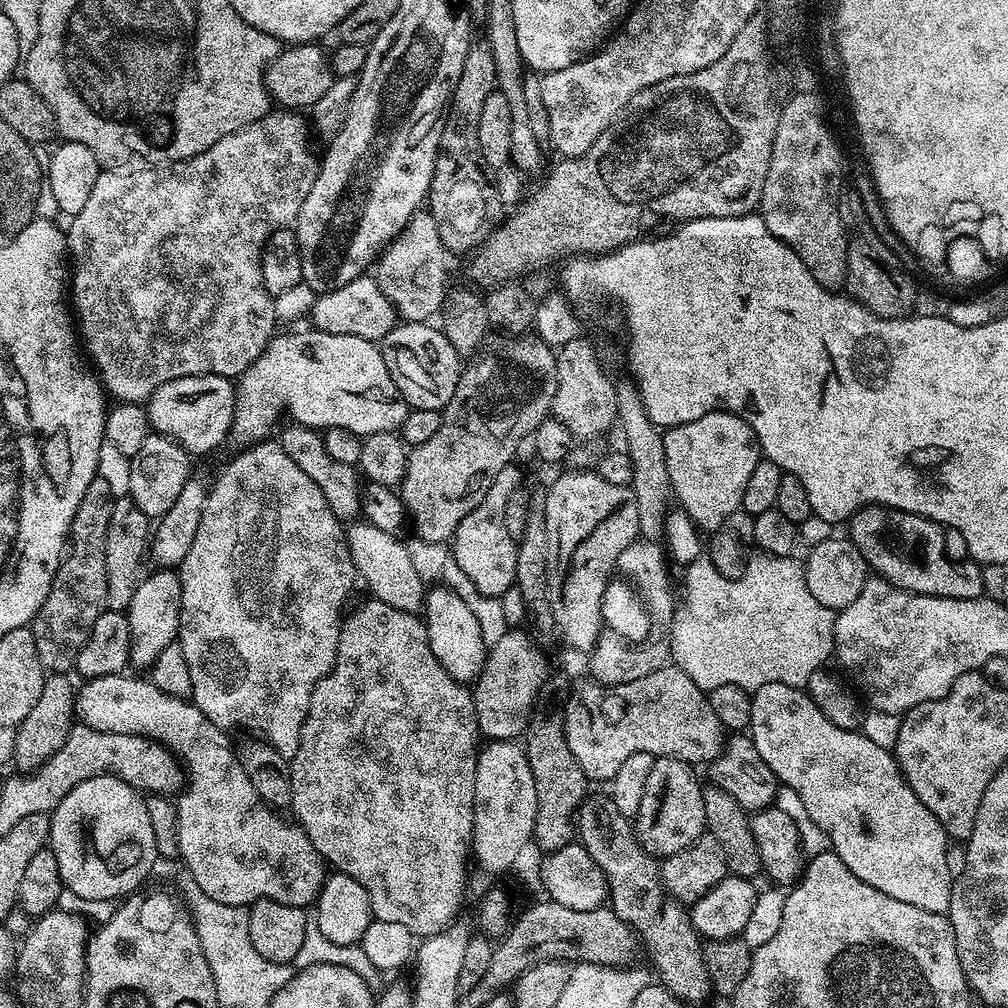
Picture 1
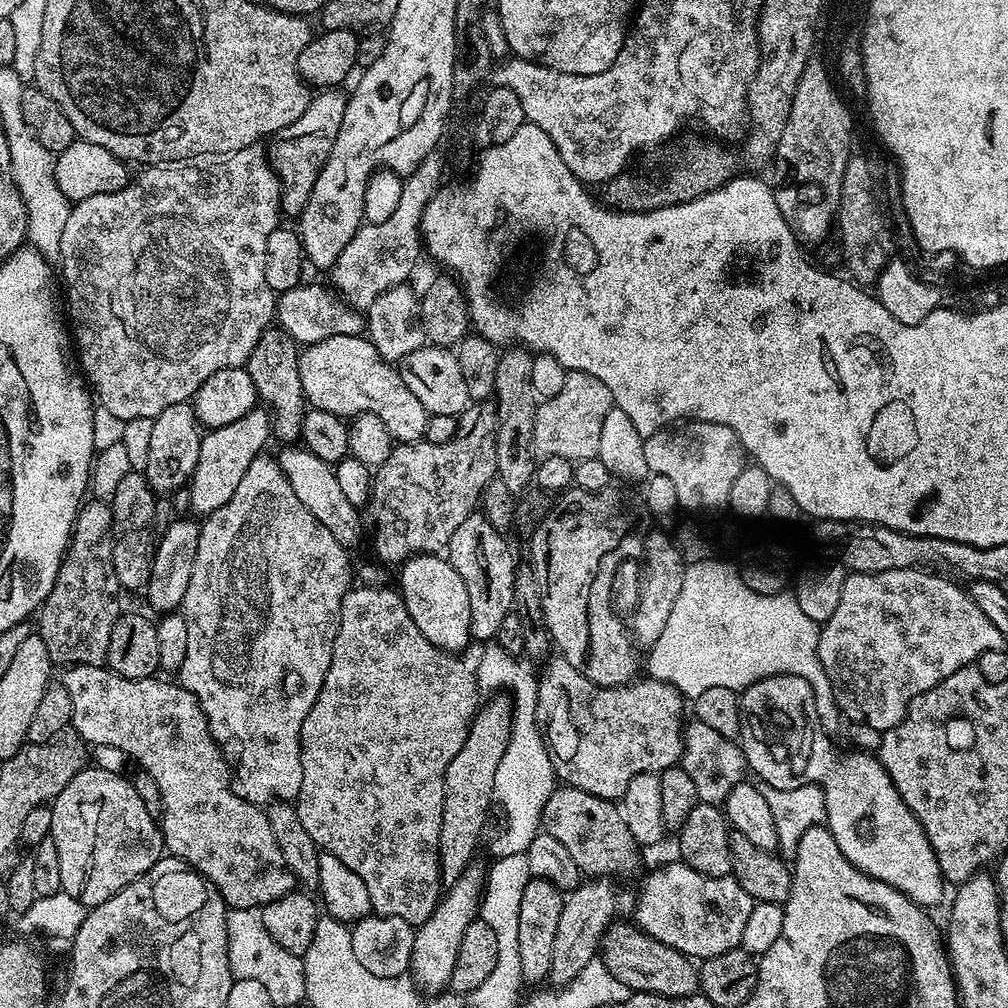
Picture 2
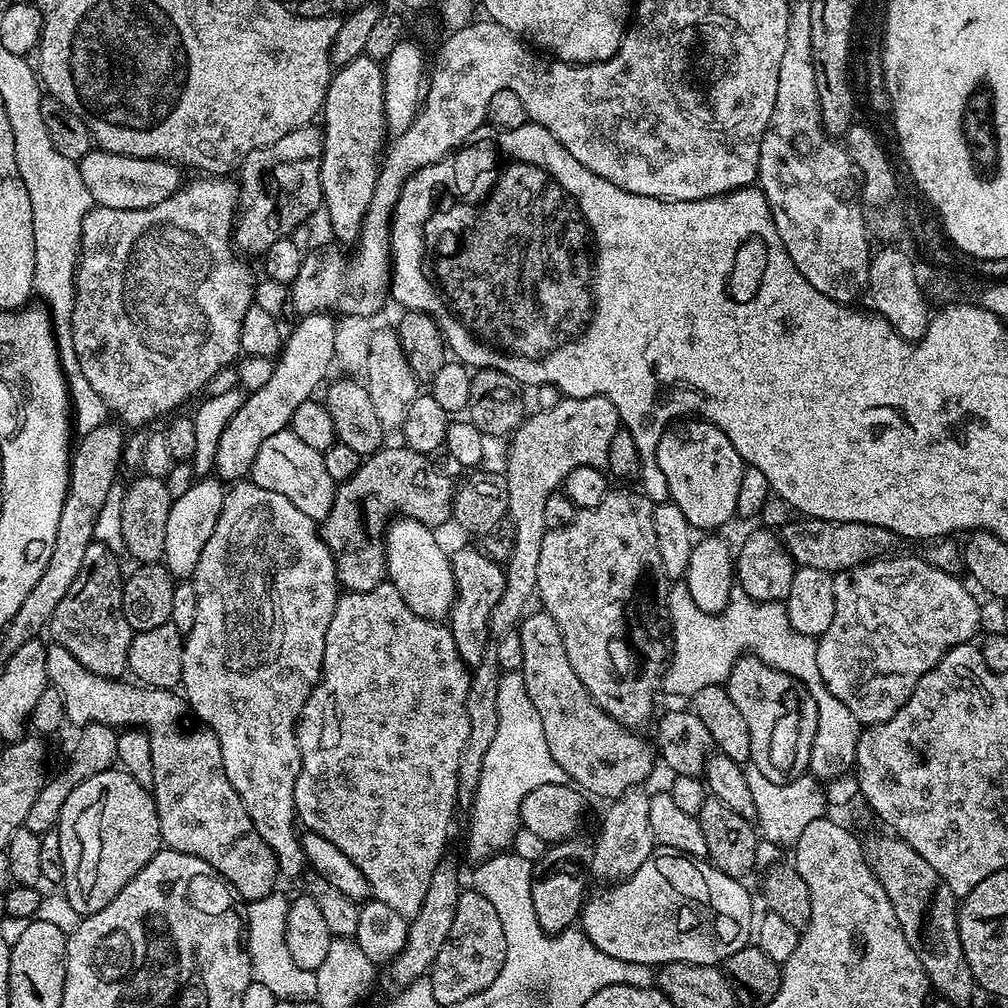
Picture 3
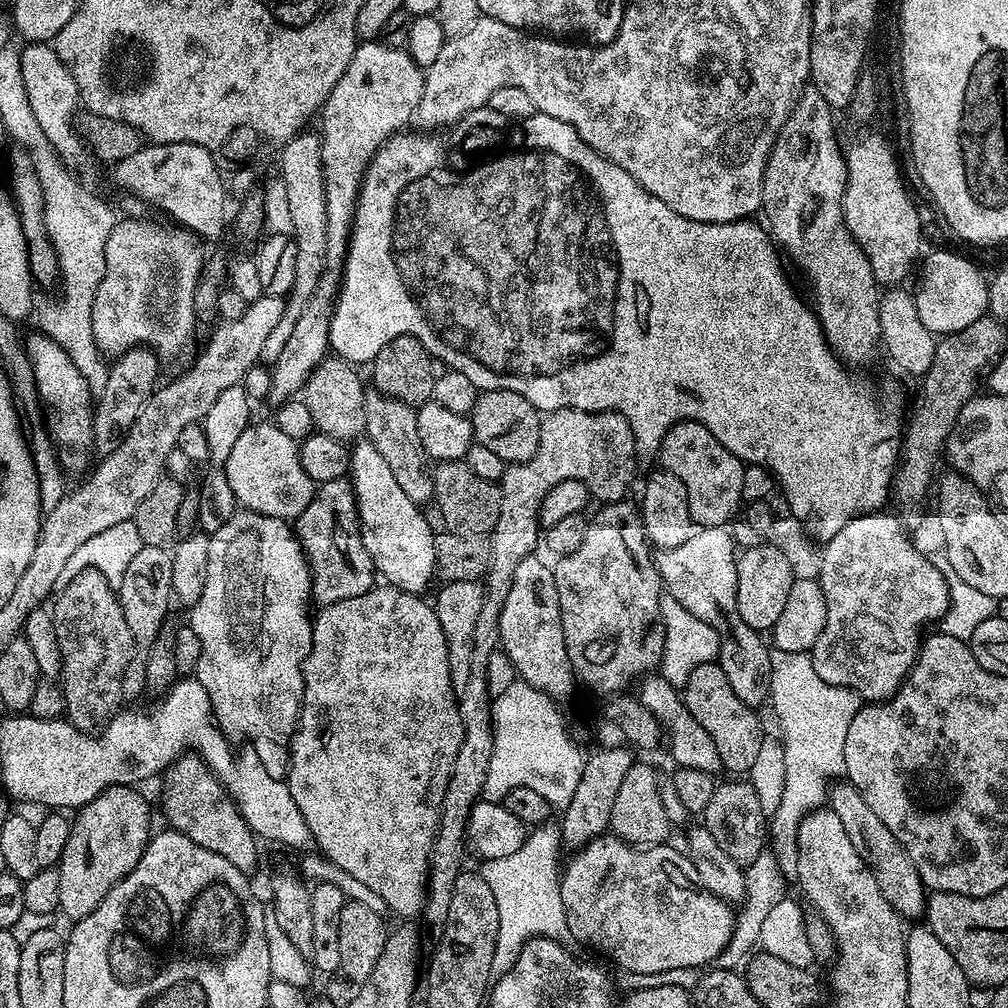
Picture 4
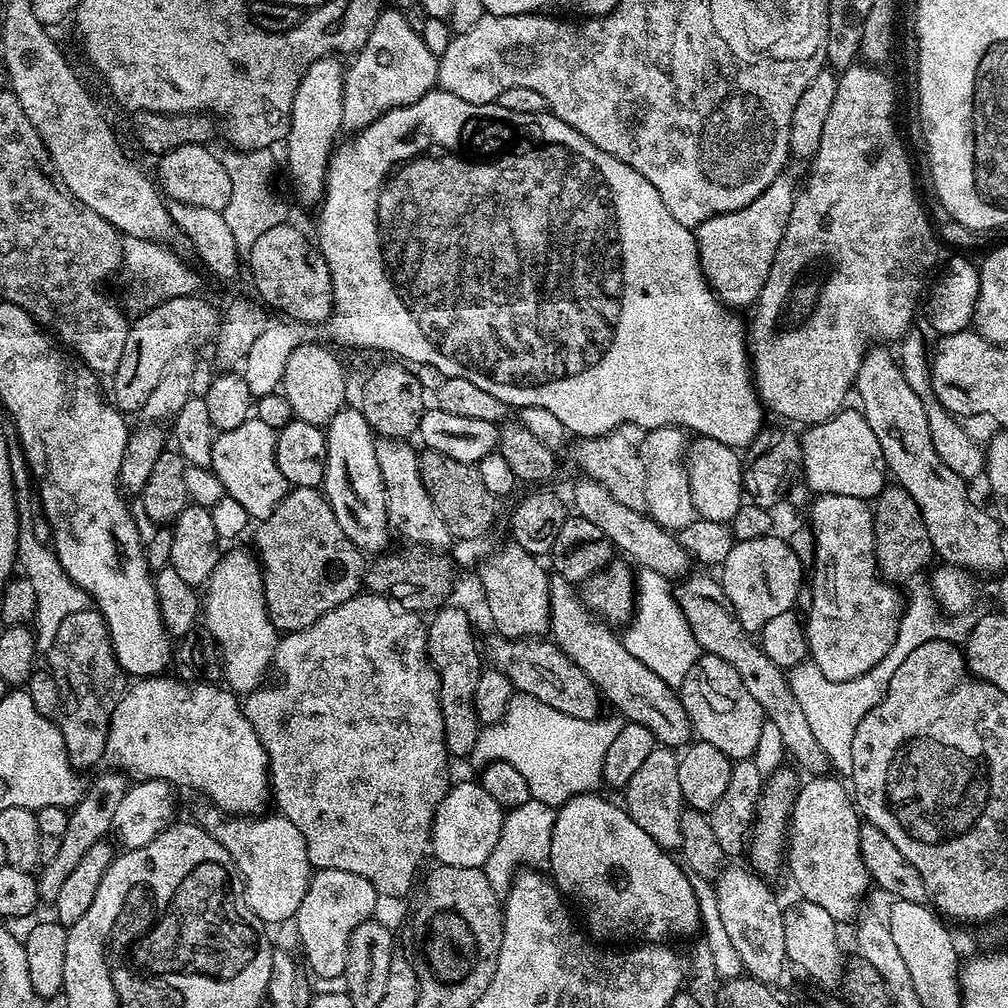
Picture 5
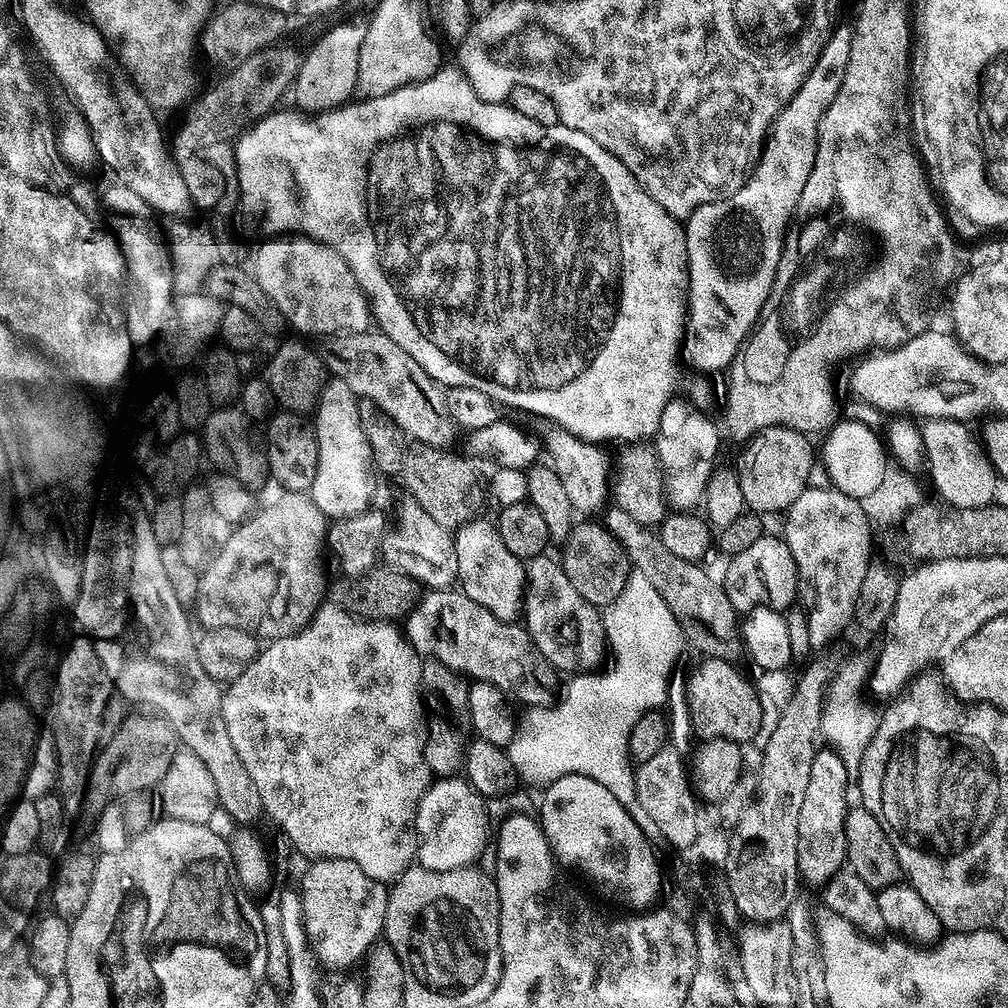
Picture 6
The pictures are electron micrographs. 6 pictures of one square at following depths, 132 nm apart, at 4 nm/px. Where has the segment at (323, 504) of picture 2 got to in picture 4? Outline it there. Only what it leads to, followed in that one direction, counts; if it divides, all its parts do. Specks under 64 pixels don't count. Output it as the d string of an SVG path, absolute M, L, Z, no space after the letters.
M275 422L249 424L246 431L238 434L238 442L234 442L234 450L230 450L223 469L241 509L279 520L295 521L317 489L306 470L302 470L297 441L282 434Z

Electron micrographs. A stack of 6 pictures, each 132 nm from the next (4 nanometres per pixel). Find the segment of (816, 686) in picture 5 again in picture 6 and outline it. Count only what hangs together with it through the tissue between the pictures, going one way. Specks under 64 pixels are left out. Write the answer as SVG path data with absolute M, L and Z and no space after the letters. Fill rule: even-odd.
M852 660L843 665L842 673L832 691L829 693L829 699L825 703L822 726L823 739L836 751L842 758L842 762L848 771L849 781L856 782L860 779L860 771L866 758L866 750L876 733L878 723L871 710L866 708L860 702L860 680L867 681L870 676L870 668L866 663L860 660ZM829 740L829 741L828 741Z

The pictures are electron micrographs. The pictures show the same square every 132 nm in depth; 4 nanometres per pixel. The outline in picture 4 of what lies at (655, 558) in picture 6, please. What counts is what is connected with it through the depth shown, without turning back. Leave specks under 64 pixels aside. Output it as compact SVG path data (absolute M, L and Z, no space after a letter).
M841 782L829 790L826 804L834 814L838 814L838 819L842 821L846 834L850 834L850 842L854 845L854 850L858 850L862 862L866 862L866 866L874 874L878 882L878 890L882 890L886 902L890 902L890 906L903 919L921 917L926 899L926 889L922 878L918 870L914 870L914 864L910 862L898 838L894 838L894 834L886 830L886 822L882 822L882 818L878 818L878 814L870 810L866 798L858 794L853 784Z

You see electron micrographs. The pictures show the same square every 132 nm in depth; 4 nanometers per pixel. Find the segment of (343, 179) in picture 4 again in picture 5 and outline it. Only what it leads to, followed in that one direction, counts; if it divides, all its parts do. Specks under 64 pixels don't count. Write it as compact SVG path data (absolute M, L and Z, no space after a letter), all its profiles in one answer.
M385 7L378 22L374 22L374 30L370 30L370 38L366 38L366 46L351 57L352 65L349 63L344 69L344 128L350 130L349 133L358 134L370 126L370 122L382 118L382 114L418 102L418 98L433 91L438 84L436 75L440 61L432 48L433 45L410 26L401 9Z

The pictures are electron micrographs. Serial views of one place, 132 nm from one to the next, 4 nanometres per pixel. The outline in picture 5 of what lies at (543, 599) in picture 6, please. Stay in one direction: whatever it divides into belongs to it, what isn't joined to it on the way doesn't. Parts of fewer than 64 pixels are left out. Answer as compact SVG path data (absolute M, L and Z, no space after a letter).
M558 575L550 583L550 639L585 672L586 678L594 682L601 697L606 698L621 712L627 723L641 724L654 734L657 745L680 750L693 739L692 723L680 701L679 691L673 685L662 682L650 666L638 662L630 650L626 650L623 639L616 636L611 627L601 620L587 604L581 593L574 589L573 581Z

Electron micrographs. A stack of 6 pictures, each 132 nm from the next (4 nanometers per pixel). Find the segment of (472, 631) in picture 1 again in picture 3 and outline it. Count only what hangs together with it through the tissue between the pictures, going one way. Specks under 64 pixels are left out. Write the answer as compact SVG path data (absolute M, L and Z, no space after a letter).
M396 518L384 533L384 553L388 563L387 583L402 594L402 602L427 620L443 621L452 610L456 597L456 583L449 553L436 541L431 527L417 520Z

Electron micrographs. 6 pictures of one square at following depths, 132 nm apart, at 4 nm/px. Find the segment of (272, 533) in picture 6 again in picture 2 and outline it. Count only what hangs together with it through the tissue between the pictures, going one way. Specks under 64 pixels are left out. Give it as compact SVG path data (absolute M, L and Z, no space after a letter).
M469 406L456 421L456 433L450 442L435 444L422 439L414 444L397 443L390 458L375 469L371 477L371 492L362 512L362 528L366 540L372 543L372 552L381 565L399 565L409 556L440 554L445 551L458 526L477 511L484 495L484 487L497 475L495 462L495 438L497 413L479 412L479 407Z

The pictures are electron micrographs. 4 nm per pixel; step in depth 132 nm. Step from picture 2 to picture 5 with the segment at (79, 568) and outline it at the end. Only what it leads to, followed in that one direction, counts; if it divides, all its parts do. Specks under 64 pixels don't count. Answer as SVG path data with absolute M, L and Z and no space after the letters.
M91 607L70 614L59 627L52 651L47 653L46 660L62 694L58 727L62 734L64 753L73 768L92 768L104 760L108 727L126 691L126 673L116 657L104 615Z

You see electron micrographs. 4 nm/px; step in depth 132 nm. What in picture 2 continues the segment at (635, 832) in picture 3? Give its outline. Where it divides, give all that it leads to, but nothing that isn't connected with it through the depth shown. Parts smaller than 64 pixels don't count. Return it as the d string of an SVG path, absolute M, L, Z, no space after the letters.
M588 878L565 895L552 949L549 985L569 987L583 975L585 966L597 957L604 935L616 916L616 888L612 884L615 883L608 878Z

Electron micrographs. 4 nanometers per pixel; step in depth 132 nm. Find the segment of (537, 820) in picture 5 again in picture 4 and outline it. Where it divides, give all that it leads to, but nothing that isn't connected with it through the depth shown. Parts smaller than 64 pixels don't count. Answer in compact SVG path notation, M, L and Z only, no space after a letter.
M556 822L537 824L527 833L524 843L514 854L506 858L485 860L478 871L486 878L486 886L494 894L494 906L498 906L498 938L494 950L493 973L510 970L518 958L522 946L536 936L548 936L563 941L568 936L566 910L562 906L560 893L561 865L556 865L562 841L560 826Z

